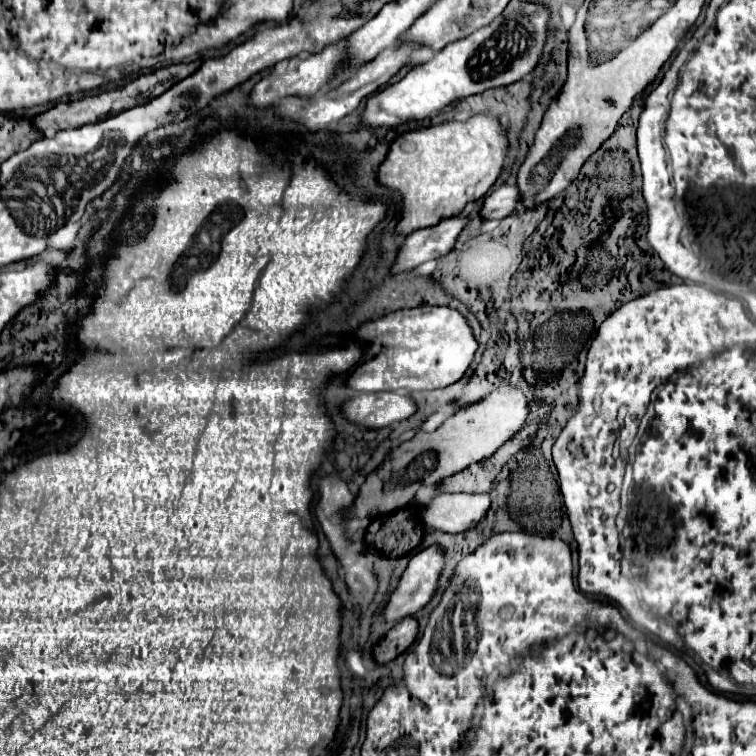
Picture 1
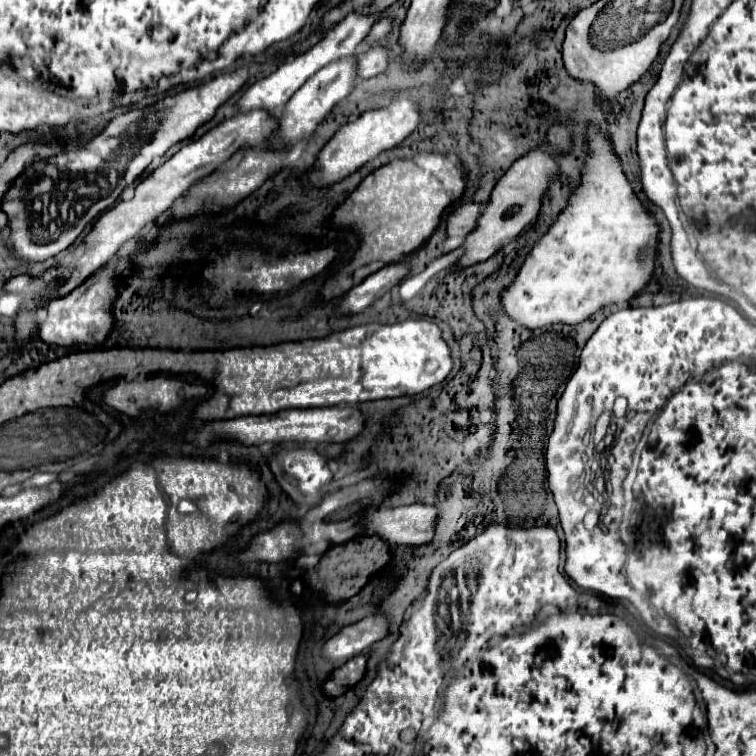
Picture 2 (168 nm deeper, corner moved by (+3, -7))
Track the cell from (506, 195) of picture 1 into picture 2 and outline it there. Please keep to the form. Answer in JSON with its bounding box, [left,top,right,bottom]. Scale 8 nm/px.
[447,202,485,236]

